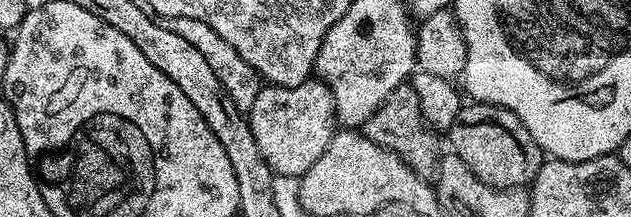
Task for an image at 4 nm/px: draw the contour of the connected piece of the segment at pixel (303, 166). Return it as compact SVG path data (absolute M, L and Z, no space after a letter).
M318 81L292 87L260 86L249 112L249 122L257 149L275 175L301 177L325 153L337 130L335 98L330 89Z

